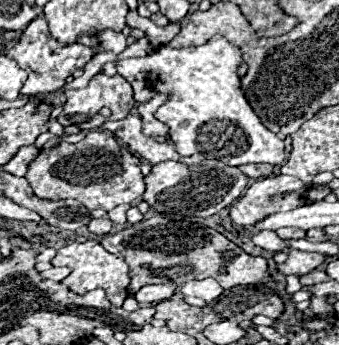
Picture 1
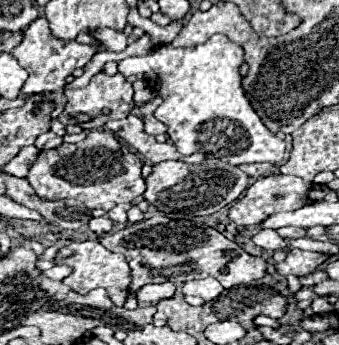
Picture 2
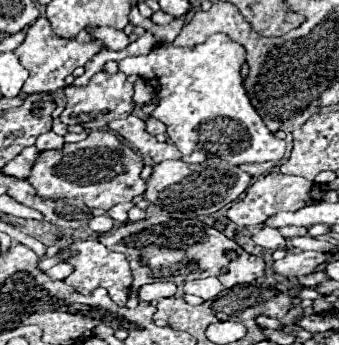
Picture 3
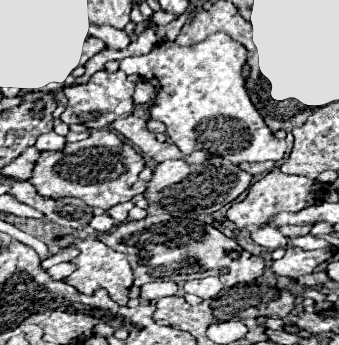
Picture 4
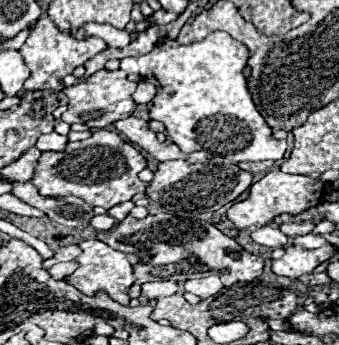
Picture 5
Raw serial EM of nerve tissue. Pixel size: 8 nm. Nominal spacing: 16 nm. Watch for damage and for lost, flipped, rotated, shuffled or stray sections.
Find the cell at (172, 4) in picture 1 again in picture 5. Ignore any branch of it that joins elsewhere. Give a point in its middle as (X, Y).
(170, 1)

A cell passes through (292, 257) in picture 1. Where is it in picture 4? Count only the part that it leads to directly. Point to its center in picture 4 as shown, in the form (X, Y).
(297, 263)

